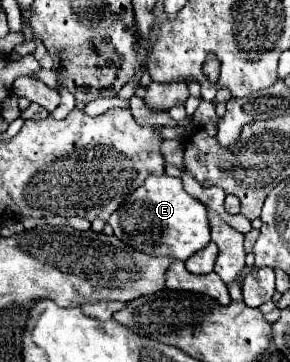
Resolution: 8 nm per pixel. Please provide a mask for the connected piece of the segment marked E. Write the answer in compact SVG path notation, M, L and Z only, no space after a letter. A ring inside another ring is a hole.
M151 175L137 187L123 205L111 215L109 225L115 235L137 251L149 255L169 255L179 261L189 259L211 241L211 225L203 203L193 199L181 185L181 179L169 175Z

